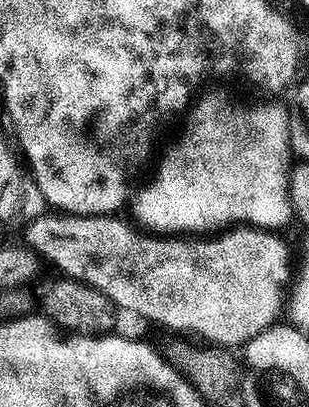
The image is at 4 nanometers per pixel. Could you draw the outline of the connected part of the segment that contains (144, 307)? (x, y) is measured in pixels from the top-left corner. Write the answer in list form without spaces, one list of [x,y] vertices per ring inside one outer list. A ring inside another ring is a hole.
[[[42,215],[40,217],[36,217],[33,220],[28,222],[27,227],[25,229],[25,241],[24,244],[28,246],[30,250],[33,251],[37,255],[38,258],[42,262],[50,261],[51,264],[54,265],[55,268],[58,270],[56,271],[58,274],[67,276],[67,277],[74,277],[76,281],[83,281],[86,285],[90,285],[91,287],[95,287],[99,291],[103,291],[103,295],[107,295],[107,299],[112,301],[114,306],[118,310],[126,309],[129,313],[134,313],[137,317],[142,317],[145,321],[154,321],[157,325],[162,325],[165,329],[174,329],[177,333],[194,333],[197,337],[202,337],[203,340],[207,341],[210,346],[213,347],[233,347],[229,345],[237,345],[237,347],[244,347],[247,342],[253,338],[258,337],[260,333],[265,332],[267,329],[273,328],[274,325],[278,324],[279,318],[277,317],[281,313],[281,308],[286,308],[287,305],[287,290],[290,288],[291,279],[289,283],[289,245],[287,242],[281,238],[281,235],[278,235],[276,232],[267,230],[267,229],[254,229],[252,227],[230,227],[224,231],[218,232],[216,235],[154,235],[152,232],[149,231],[142,231],[136,224],[128,225],[125,221],[120,221],[122,218],[117,215],[110,215],[107,217],[70,217],[68,215],[53,215],[57,217],[49,217],[50,215]]]

